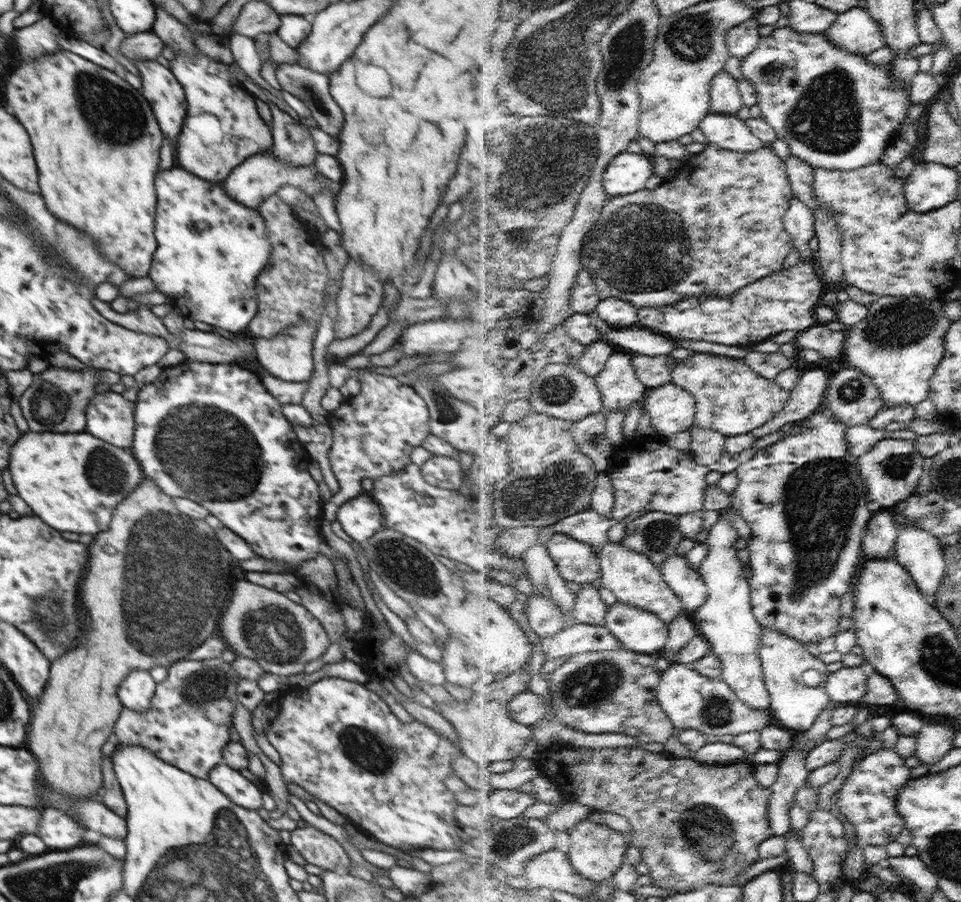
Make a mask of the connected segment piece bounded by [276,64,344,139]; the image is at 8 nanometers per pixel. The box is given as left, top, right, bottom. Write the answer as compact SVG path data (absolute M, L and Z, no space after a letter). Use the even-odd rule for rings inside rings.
M280 64L276 69L281 90L305 102L317 127L330 134L330 137L338 139L338 134L344 127L344 113L330 94L328 76L298 64Z

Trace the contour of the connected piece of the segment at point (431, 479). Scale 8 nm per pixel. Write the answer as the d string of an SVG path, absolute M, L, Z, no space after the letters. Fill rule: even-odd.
M432 455L420 465L425 482L441 489L457 491L464 484L464 472L459 460L449 456Z

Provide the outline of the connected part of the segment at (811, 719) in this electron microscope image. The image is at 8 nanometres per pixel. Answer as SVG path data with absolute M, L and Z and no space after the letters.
M764 628L762 638L762 660L764 660L766 682L773 698L772 712L777 720L796 733L808 731L817 724L818 717L833 702L828 691L828 663L814 656L808 645L775 628Z

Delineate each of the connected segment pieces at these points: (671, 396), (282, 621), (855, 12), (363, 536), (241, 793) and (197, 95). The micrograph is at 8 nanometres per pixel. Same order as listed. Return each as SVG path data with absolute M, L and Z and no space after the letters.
M674 382L649 390L643 404L661 436L689 430L697 421L697 398Z
M246 579L236 582L232 591L232 599L223 609L217 633L224 638L236 658L253 658L265 672L288 677L302 672L306 663L320 659L330 646L331 640L320 622L284 593Z
M857 7L841 14L827 34L835 44L855 54L870 56L887 46L885 28L868 7Z
M359 491L355 498L339 506L337 521L344 532L360 544L385 529L380 505L364 491Z
M224 762L210 770L208 780L234 804L255 811L262 807L263 791Z
M201 51L195 52L194 55L175 54L174 59L169 62L169 70L184 89L187 100L187 115L175 148L178 164L184 170L206 181L223 182L232 169L244 162L246 158L272 148L271 127L264 123L256 110L254 95L243 88L231 72L228 72L228 65L214 61Z

